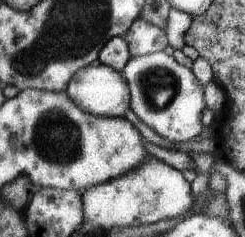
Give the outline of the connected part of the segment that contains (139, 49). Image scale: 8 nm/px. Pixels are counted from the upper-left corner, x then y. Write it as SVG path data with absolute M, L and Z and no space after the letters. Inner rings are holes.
M141 18L135 20L123 37L128 41L132 57L163 51L169 45L164 29Z

